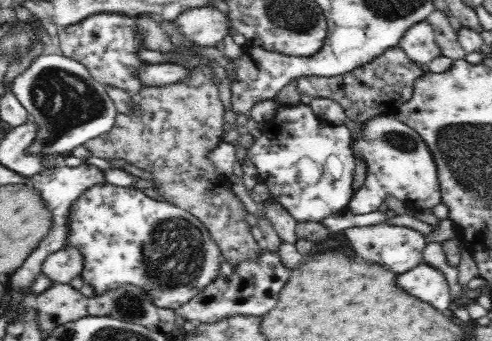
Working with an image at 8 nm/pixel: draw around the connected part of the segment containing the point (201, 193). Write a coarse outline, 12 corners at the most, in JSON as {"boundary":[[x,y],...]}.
{"boundary":[[209,65],[132,93],[84,146],[147,171],[235,270],[263,252],[209,153],[223,141]]}

